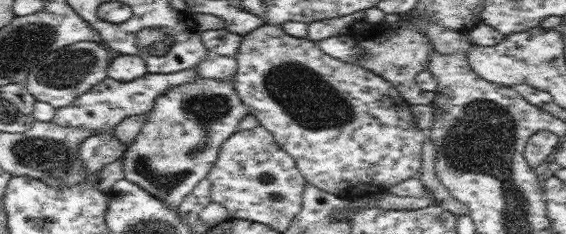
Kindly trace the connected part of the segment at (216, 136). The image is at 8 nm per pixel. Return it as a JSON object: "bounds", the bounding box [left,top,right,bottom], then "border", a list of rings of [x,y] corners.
{"bounds":[123,76,248,210],"border":[[[198,76],[193,82],[172,88],[167,94],[156,98],[141,132],[129,145],[127,154],[123,157],[124,180],[137,184],[155,198],[165,201],[169,208],[178,210],[183,199],[210,174],[218,160],[221,146],[226,138],[238,131],[237,126],[246,114],[248,114],[247,109],[234,89],[233,80],[223,83],[213,78]]]}

